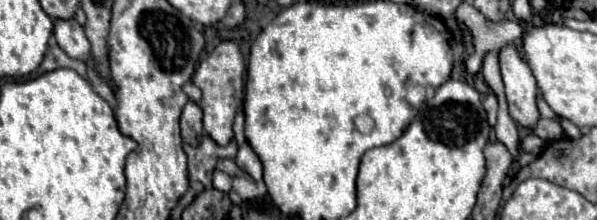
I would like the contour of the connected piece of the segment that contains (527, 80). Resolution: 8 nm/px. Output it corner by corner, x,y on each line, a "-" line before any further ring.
506,44
500,54
500,74
506,88
508,112
512,120
528,130
538,122
538,108
536,108
536,78
524,62
524,56
516,50
514,44

